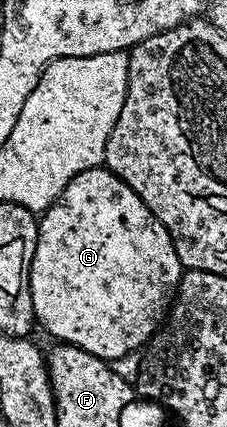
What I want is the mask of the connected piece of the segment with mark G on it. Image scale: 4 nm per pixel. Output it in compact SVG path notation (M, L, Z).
M107 168L84 170L82 174L75 176L65 185L61 195L50 204L48 210L40 215L37 223L37 247L33 253L33 260L29 263L29 287L33 301L33 316L40 325L41 322L45 325L46 332L58 343L77 346L80 350L91 352L96 358L106 360L121 358L124 354L131 353L132 350L140 351L157 333L171 309L177 285L181 283L182 273L183 267L167 228L163 228L163 224L158 218L149 213L147 204L143 204L141 197Z

